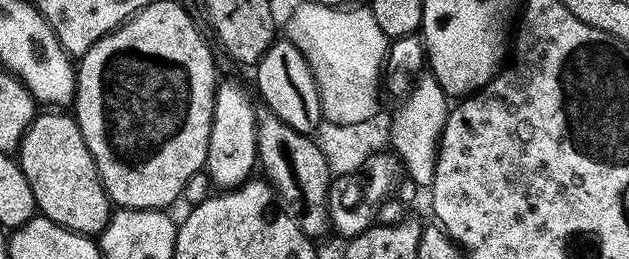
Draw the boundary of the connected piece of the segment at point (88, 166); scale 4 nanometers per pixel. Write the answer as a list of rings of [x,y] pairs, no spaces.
[[[57,111],[54,117],[34,116],[19,150],[19,164],[35,195],[40,216],[72,229],[74,233],[99,235],[111,216],[109,194],[105,192],[97,165],[77,126],[76,116]]]

